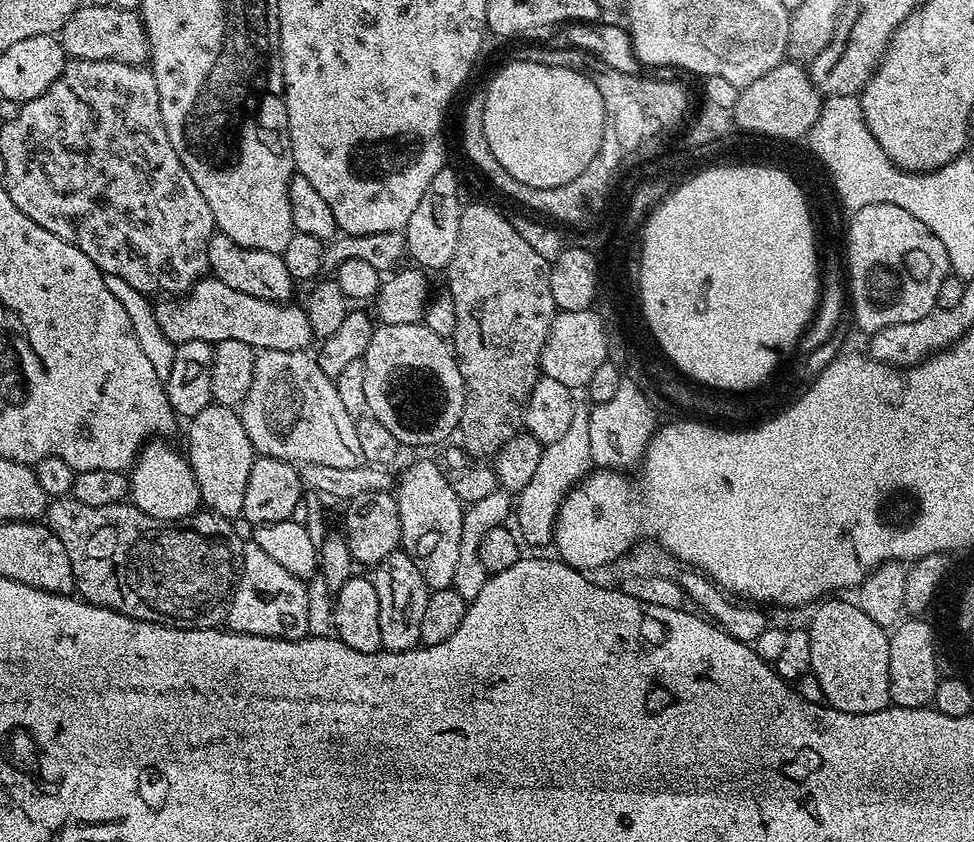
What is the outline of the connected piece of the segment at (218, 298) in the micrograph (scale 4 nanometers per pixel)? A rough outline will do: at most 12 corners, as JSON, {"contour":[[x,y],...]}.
{"contour":[[215,278],[155,305],[174,345],[233,340],[298,351],[313,343],[296,302]]}

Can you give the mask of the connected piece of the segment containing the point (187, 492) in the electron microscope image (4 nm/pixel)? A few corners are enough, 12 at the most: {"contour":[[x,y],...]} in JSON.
{"contour":[[149,443],[130,468],[130,500],[178,522],[202,501],[187,459]]}

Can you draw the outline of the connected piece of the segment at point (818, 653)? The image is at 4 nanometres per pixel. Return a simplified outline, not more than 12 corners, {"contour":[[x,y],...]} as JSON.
{"contour":[[828,598],[806,624],[827,707],[889,707],[889,633]]}

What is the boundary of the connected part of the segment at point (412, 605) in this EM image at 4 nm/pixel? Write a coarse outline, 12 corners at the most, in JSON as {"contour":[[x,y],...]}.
{"contour":[[402,550],[375,565],[381,649],[420,644],[430,591]]}

